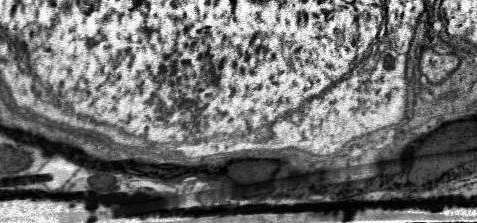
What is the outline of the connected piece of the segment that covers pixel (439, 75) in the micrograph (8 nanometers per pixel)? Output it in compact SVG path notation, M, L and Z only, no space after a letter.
M427 48L421 54L419 70L429 78L429 82L437 84L443 82L455 68L459 66L459 58L455 54L437 54L435 50Z

